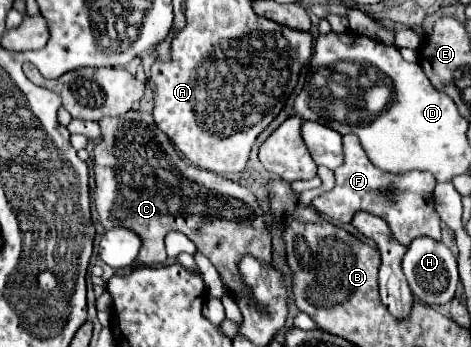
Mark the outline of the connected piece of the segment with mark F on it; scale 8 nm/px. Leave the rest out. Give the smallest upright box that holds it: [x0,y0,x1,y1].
[312,135,440,247]

